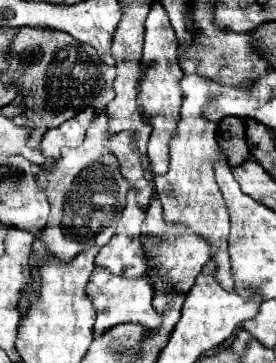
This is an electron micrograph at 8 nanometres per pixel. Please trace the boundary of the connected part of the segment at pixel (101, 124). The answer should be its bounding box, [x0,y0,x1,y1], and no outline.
[40,112,130,260]

